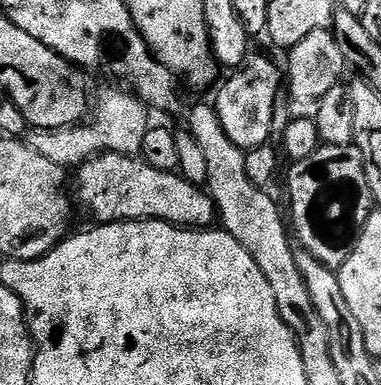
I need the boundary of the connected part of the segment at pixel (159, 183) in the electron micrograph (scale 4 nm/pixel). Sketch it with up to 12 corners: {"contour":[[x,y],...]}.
{"contour":[[114,152],[76,169],[97,224],[209,230],[208,191]]}

